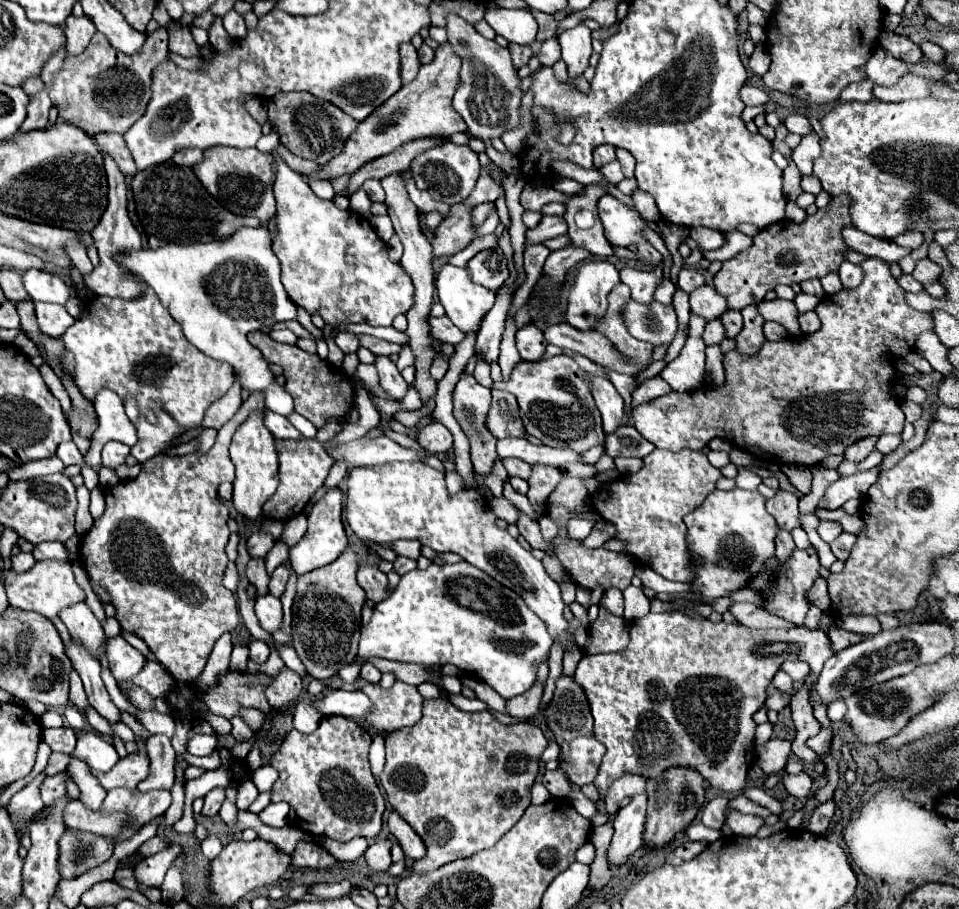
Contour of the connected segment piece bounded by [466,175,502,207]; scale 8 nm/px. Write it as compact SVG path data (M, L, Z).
M484 175L484 177L480 177L478 179L478 183L476 183L476 189L474 189L474 193L466 199L472 207L476 207L478 203L486 203L486 201L496 201L498 199L498 195L500 195L500 185L490 177L490 175Z

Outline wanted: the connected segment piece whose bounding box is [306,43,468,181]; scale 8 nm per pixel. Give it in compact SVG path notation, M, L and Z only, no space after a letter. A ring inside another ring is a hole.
M450 43L440 45L436 51L436 57L432 63L422 65L418 71L418 77L404 85L396 95L392 95L376 113L368 115L352 133L352 139L344 143L344 149L338 157L322 165L318 171L308 173L308 179L324 179L334 181L340 175L352 175L356 169L366 165L368 161L388 155L400 145L420 139L420 137L450 137L452 133L466 133L468 127L464 121L460 121L460 115L452 107L452 97L458 85L458 73L460 73L460 59L452 53Z

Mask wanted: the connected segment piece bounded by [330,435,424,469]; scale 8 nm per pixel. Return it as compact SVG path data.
M388 437L378 439L356 439L346 445L340 445L336 451L330 451L334 459L344 459L348 467L364 467L364 465L382 465L392 461L422 461L424 455L420 455L414 449L400 447Z

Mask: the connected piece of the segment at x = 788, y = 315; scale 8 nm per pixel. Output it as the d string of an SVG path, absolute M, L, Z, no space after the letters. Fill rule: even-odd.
M774 299L774 301L760 301L758 305L760 315L766 321L776 321L780 323L788 333L792 335L800 335L800 327L798 327L798 309L794 305L794 301L786 301L786 299Z

